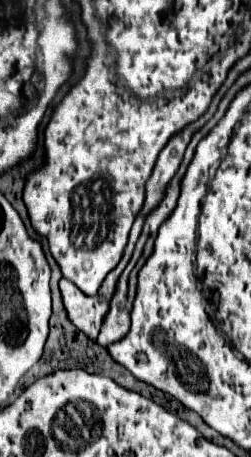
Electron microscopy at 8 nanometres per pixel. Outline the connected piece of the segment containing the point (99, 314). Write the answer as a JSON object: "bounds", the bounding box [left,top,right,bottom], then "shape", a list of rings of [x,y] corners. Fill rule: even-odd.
{"bounds":[59,279,107,339],"shape":[[[61,279],[59,283],[61,287],[61,295],[63,295],[63,303],[65,309],[69,313],[71,323],[83,331],[89,339],[97,339],[101,325],[91,325],[91,321],[103,321],[103,317],[107,315],[107,301],[79,301],[79,289],[77,285],[73,285],[67,279]]]}

